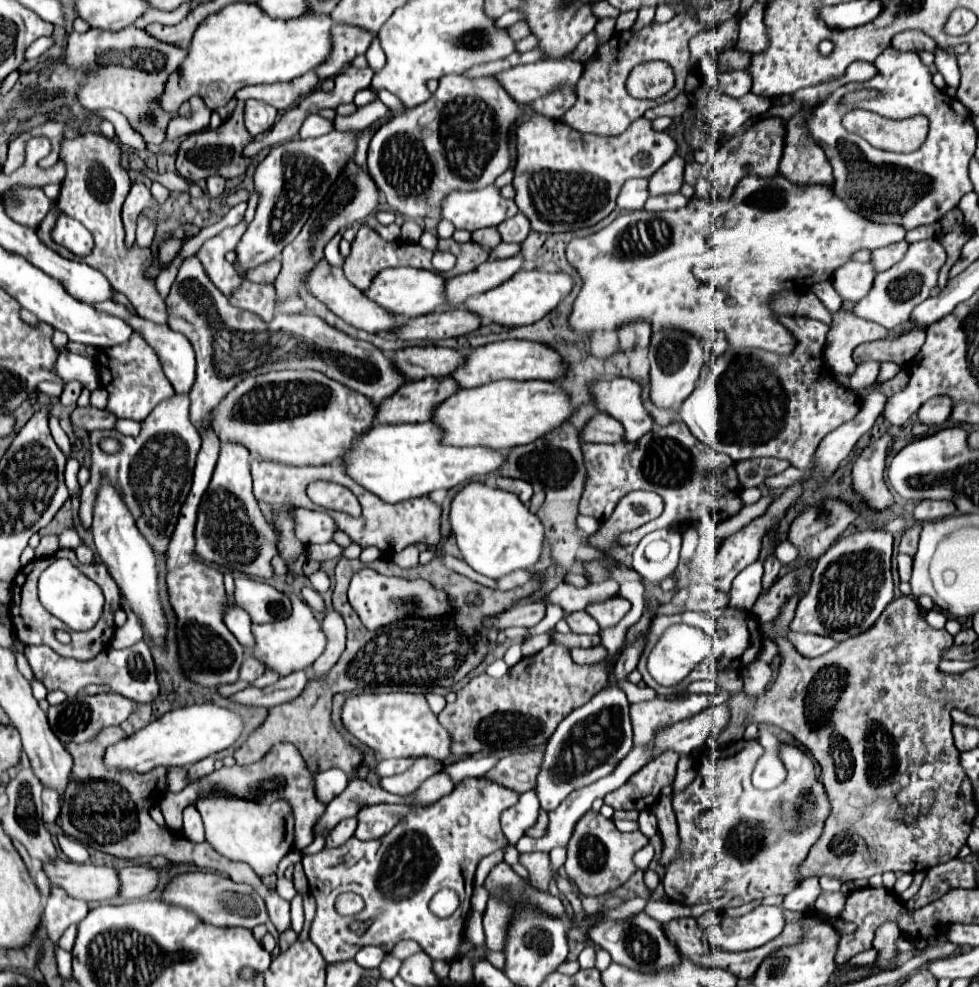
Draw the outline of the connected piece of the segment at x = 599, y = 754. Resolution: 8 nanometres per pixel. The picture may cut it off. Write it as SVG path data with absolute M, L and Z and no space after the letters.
M644 638L630 644L614 666L614 680L610 680L608 686L600 690L590 702L568 714L558 724L556 732L550 736L544 752L542 770L538 774L538 784L534 788L538 792L540 806L546 812L554 812L572 790L588 786L610 774L616 768L616 764L632 750L632 724L628 712L630 702L624 690L618 686L618 682L626 680L628 674L636 668L642 646Z

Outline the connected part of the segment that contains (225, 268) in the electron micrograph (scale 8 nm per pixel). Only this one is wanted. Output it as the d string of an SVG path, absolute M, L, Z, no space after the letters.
M242 220L240 224L222 230L218 236L206 240L196 254L198 260L202 262L206 274L214 282L214 286L218 290L222 290L222 294L226 294L226 296L230 296L232 290L236 290L240 286L240 276L234 270L234 266L224 260L224 256L226 256L226 252L236 248L240 236L246 232L246 226L248 224Z

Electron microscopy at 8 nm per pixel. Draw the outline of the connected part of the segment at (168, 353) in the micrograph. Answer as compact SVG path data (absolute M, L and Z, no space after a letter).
M118 302L94 304L94 308L100 310L100 312L108 312L108 314L114 314L114 316L126 320L136 332L140 330L140 334L144 336L144 340L150 342L150 346L154 346L154 350L158 352L158 356L160 356L160 360L162 360L164 374L166 374L166 378L170 380L170 384L174 386L176 394L190 394L190 390L192 390L192 386L194 386L194 376L196 376L196 360L194 360L194 350L192 350L192 346L190 346L190 342L188 342L188 338L186 338L184 334L174 332L174 330L170 330L170 328L166 328L166 326L158 326L158 324L154 324L154 322L148 322L148 320L142 320L142 318L138 318L138 316L132 316L132 314L126 310L126 306L118 304Z

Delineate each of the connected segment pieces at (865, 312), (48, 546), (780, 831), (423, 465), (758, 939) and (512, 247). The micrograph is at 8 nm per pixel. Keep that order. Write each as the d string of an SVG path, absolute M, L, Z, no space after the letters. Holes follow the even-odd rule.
M922 240L922 242L910 244L906 256L898 264L894 264L890 270L880 272L876 276L868 296L856 304L856 310L854 310L856 316L882 324L888 330L908 320L912 310L930 296L930 290L936 286L938 272L944 262L946 262L946 252L938 240Z
M42 536L36 552L36 558L50 558L58 550L58 538L56 536Z
M748 740L742 744L720 748L716 750L716 754L702 754L698 758L698 770L692 784L682 794L672 798L684 858L666 868L664 888L670 900L686 906L708 902L714 910L722 912L772 894L786 896L794 888L798 888L798 866L802 864L802 860L806 860L808 850L820 838L824 820L830 812L830 804L822 782L816 780L812 758L796 746L784 746L784 766L788 770L784 784L774 790L754 788L750 776L762 752L764 748L758 740ZM704 812L708 812L709 830L696 827L695 818Z
M434 422L374 424L366 434L354 440L354 448L342 458L342 462L346 464L350 478L390 504L426 496L440 488L450 490L462 482L468 484L476 476L490 474L506 462L506 454L492 448L446 446L440 440L442 428Z
M758 906L746 916L722 918L720 924L706 928L704 936L708 944L714 948L742 952L764 946L766 942L774 940L778 934L782 934L784 926L786 926L784 908Z
M498 244L494 250L490 250L490 258L510 258L520 252L520 244Z

